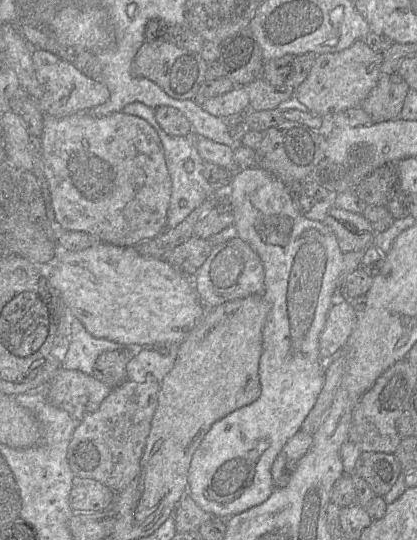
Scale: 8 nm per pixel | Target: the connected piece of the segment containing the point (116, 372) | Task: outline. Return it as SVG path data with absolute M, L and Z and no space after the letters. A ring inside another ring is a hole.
M127 345L122 349L105 351L95 361L92 376L110 388L127 380L127 364L143 349L139 345Z

